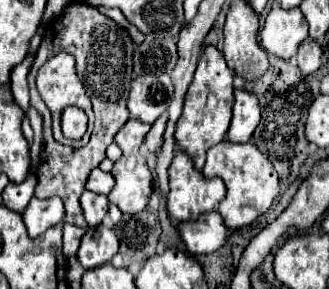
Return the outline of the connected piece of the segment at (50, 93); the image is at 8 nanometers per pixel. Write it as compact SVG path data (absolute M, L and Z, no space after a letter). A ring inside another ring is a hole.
M59 53L55 57L51 57L49 61L45 61L41 65L41 69L37 71L37 89L43 97L43 101L47 103L49 111L51 111L52 125L53 125L53 137L55 141L63 143L63 145L71 145L71 147L83 147L87 141L89 141L89 133L91 133L91 125L93 125L93 111L91 111L91 101L87 97L86 90L83 89L83 83L81 79L77 77L77 71L75 71L75 57L71 53ZM69 105L85 105L85 111L89 115L89 131L87 135L81 139L81 141L71 141L71 139L65 139L61 130L61 113L65 107Z

